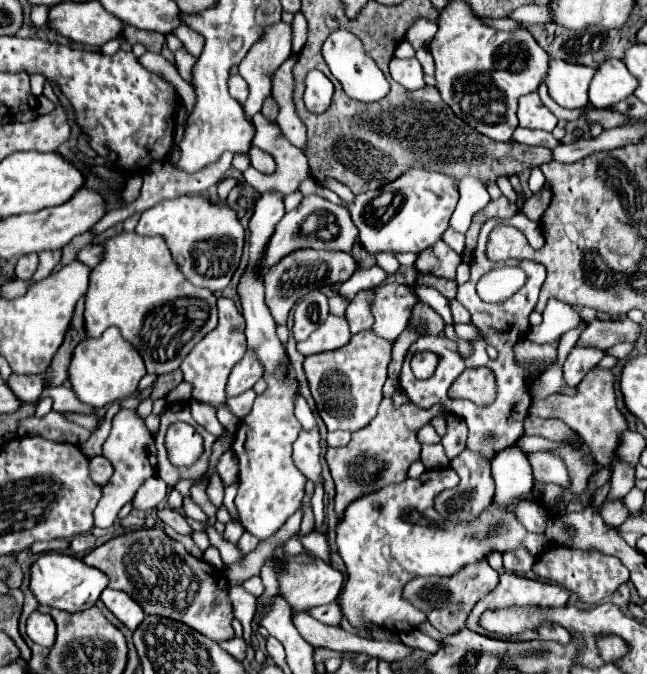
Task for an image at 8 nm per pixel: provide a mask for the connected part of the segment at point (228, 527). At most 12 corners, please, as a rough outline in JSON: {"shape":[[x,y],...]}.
{"shape":[[239,520],[225,524],[225,538],[237,542],[245,528]]}

